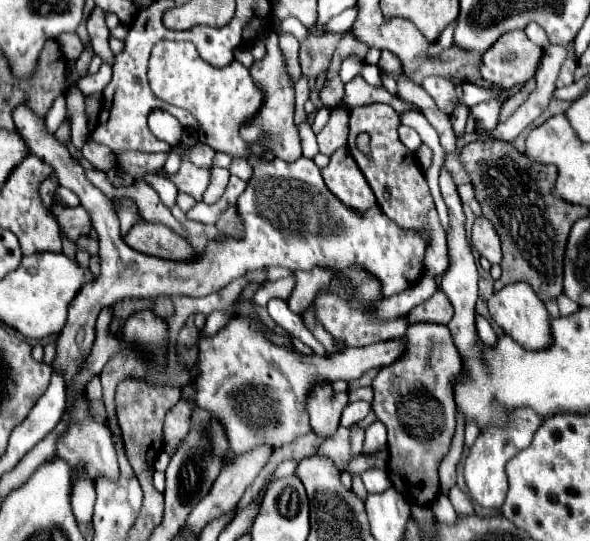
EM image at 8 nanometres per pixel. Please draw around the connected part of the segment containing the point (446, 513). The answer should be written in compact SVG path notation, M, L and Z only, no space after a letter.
M441 494L441 496L433 502L431 510L433 510L433 514L439 518L439 522L445 522L445 524L455 524L455 520L457 520L457 512L455 512L453 504L449 502L449 498L447 498L445 494Z

